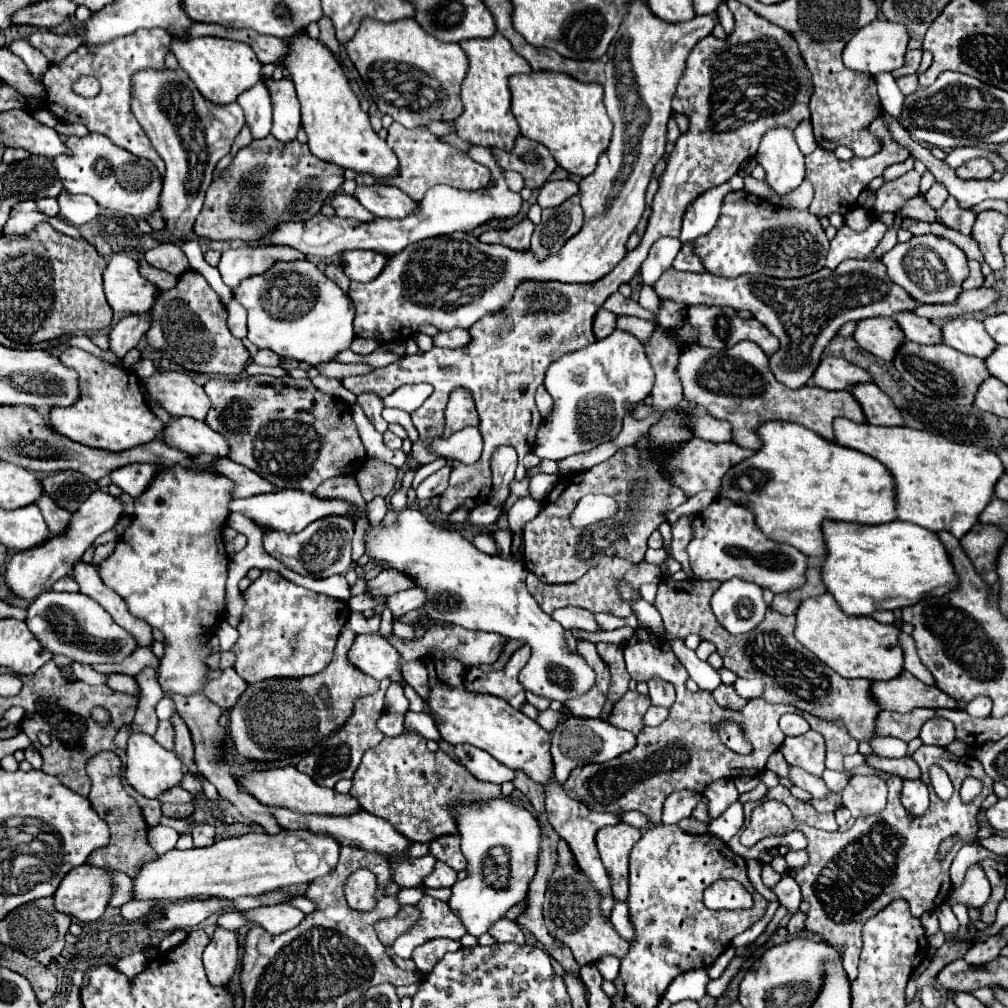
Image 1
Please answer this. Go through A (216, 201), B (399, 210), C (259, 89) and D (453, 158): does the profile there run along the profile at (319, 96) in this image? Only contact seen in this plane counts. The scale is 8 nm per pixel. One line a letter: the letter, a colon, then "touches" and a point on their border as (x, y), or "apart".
A: touches (321, 158)
B: touches (383, 185)
C: apart
D: touches (397, 160)

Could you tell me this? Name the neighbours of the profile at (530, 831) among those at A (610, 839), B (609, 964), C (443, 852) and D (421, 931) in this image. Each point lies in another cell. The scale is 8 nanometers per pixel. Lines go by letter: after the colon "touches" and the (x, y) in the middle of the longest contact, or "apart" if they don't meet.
A: apart
B: apart
C: touches (461, 851)
D: touches (458, 917)

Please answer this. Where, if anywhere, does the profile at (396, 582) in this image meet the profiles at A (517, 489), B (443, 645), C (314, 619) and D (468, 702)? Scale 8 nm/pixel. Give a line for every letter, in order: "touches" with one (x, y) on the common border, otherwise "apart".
A: apart
B: apart
C: apart
D: apart

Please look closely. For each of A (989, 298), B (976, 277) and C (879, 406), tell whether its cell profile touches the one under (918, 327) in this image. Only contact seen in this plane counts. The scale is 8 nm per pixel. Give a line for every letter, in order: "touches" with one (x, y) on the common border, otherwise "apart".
A: touches (925, 318)
B: apart
C: apart

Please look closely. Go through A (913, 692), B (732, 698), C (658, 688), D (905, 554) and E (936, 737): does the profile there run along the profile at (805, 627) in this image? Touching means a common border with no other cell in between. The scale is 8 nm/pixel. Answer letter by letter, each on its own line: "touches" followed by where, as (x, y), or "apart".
A: touches (887, 679)
B: apart
C: apart
D: touches (843, 610)
E: apart

